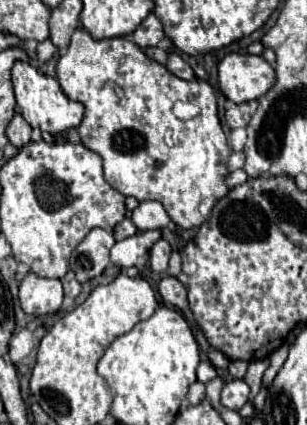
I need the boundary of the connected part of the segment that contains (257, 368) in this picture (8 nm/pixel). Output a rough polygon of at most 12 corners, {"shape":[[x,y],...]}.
{"shape":[[269,359],[253,361],[243,381],[251,387],[249,401],[261,389]]}

